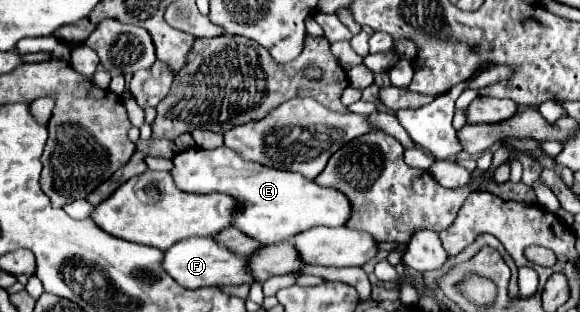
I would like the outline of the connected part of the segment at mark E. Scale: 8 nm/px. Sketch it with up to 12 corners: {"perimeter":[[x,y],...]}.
{"perimeter":[[192,147],[172,177],[236,197],[234,227],[264,245],[342,227],[348,197],[228,147]]}

